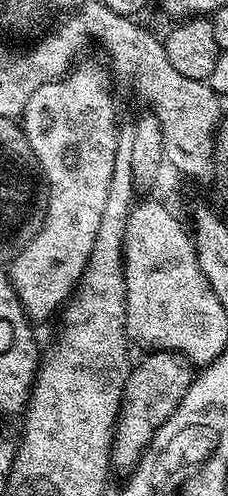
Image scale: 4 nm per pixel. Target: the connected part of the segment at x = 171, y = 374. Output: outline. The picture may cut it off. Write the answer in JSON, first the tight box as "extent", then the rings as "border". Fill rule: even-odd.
{"extent":[111,350,193,472],"border":[[[153,350],[134,363],[123,389],[123,402],[115,420],[115,437],[111,440],[111,464],[116,471],[130,472],[139,465],[139,457],[153,440],[157,428],[173,416],[185,392],[191,386],[193,367],[183,354],[172,350]]]}

